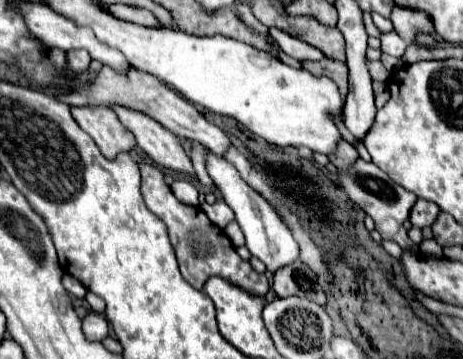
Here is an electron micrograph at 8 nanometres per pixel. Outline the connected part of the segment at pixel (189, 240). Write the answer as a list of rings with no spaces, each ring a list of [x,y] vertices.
[[[141,164],[141,194],[145,198],[147,208],[165,222],[171,244],[177,252],[177,262],[179,262],[181,274],[189,284],[193,284],[197,290],[203,290],[205,282],[213,274],[213,276],[219,276],[219,278],[243,288],[245,292],[249,292],[253,296],[265,296],[269,292],[267,276],[257,274],[251,268],[251,264],[245,262],[235,252],[235,248],[233,248],[231,240],[225,236],[225,232],[221,228],[217,228],[213,222],[209,222],[209,218],[205,216],[205,212],[201,208],[179,202],[175,198],[175,194],[171,192],[171,188],[167,186],[163,172],[153,164]]]

